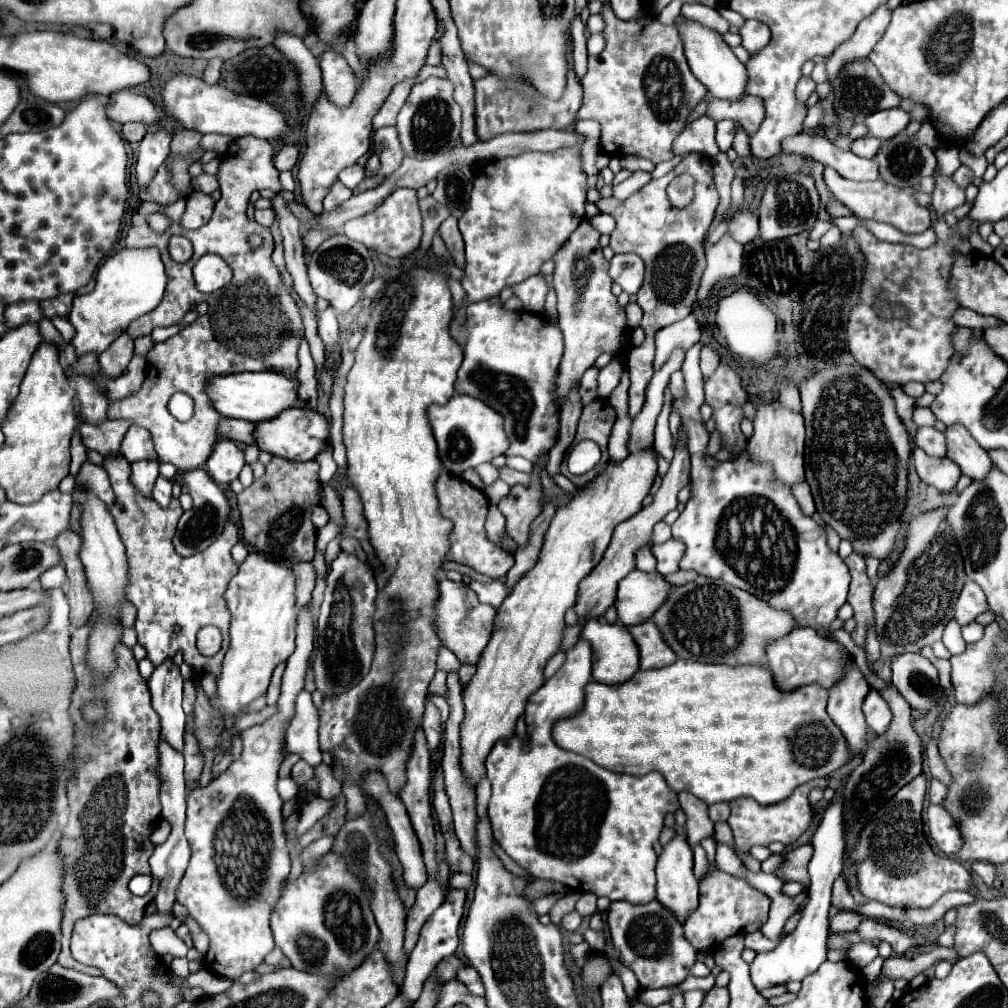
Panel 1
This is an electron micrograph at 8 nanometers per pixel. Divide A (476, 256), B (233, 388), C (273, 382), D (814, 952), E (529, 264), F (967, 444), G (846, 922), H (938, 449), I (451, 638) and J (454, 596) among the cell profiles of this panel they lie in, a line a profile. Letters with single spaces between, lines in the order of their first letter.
A E
B C
D
F
G
H
I J

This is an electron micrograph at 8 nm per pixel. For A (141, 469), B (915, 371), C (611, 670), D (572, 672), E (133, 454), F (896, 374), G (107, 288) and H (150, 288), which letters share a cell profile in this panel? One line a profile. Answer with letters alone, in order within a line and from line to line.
A
B F
C
D
E
G H

